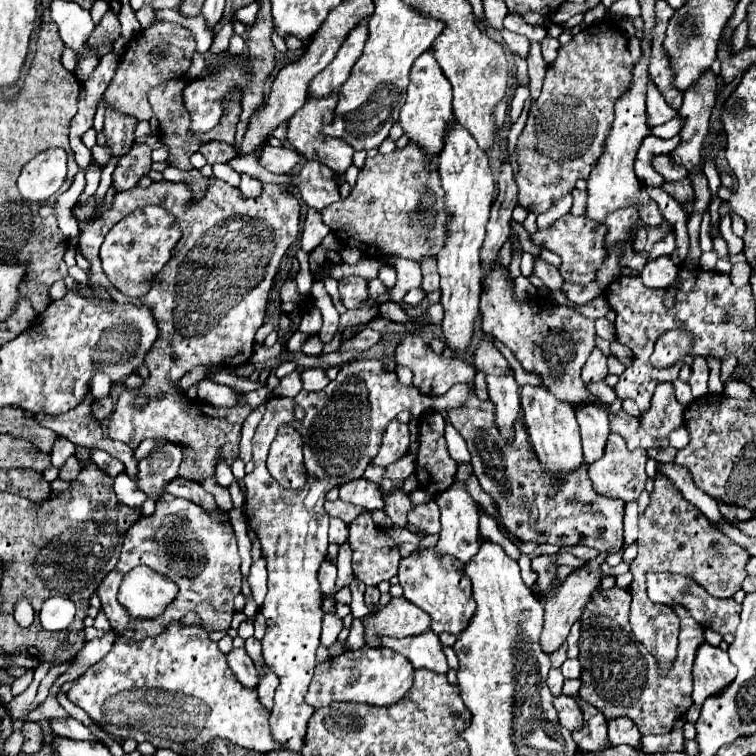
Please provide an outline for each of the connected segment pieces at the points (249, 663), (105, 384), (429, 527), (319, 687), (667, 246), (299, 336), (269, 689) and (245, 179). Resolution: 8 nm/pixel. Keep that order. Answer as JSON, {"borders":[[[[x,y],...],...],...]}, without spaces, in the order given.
{"borders":[[[[233,648],[229,654],[227,654],[227,662],[231,666],[231,670],[235,672],[235,676],[239,678],[241,684],[249,686],[249,688],[255,688],[257,686],[257,670],[253,666],[253,660],[249,658],[247,650],[245,648]]],[[[97,374],[93,378],[93,384],[91,384],[91,396],[93,396],[93,402],[99,400],[99,398],[105,398],[109,394],[109,388],[111,388],[111,380],[107,380],[105,374]]],[[[435,500],[417,504],[411,508],[411,514],[407,514],[409,526],[417,526],[423,534],[439,534],[439,506]]],[[[369,648],[345,650],[341,656],[329,658],[315,666],[315,676],[311,680],[305,702],[313,708],[329,706],[331,702],[365,702],[375,706],[391,706],[399,702],[413,684],[413,666],[391,648]]],[[[665,234],[665,238],[651,248],[649,260],[657,258],[657,256],[663,256],[663,254],[671,254],[673,250],[675,250],[675,234]]],[[[297,330],[287,341],[286,346],[289,351],[299,352],[303,343],[310,337],[309,334]]],[[[267,668],[267,670],[265,670],[265,678],[263,678],[263,680],[261,680],[261,684],[257,686],[259,702],[261,702],[267,710],[271,710],[271,708],[273,708],[273,692],[275,692],[277,684],[279,684],[277,676]]],[[[241,174],[241,184],[239,190],[243,192],[245,198],[255,198],[261,192],[261,182],[257,182],[255,178],[249,178],[247,174]]]]}

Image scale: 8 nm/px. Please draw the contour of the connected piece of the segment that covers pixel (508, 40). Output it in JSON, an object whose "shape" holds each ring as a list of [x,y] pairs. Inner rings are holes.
{"shape":[[[503,30],[501,32],[501,36],[503,36],[503,40],[505,40],[505,44],[507,44],[507,50],[511,52],[511,54],[515,54],[515,56],[519,56],[519,58],[527,58],[527,54],[529,54],[529,38],[525,38],[525,36],[521,36],[521,34],[515,34],[515,32],[509,32],[509,30]]]}

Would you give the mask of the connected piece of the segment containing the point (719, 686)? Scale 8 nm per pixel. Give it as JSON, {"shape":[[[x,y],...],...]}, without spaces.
{"shape":[[[703,644],[693,662],[693,702],[703,704],[707,696],[719,694],[737,674],[735,664],[721,648]]]}

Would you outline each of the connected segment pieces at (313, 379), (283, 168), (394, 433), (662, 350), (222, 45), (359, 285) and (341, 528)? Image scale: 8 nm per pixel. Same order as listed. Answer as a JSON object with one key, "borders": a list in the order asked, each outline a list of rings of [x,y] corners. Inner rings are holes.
{"borders":[[[[307,368],[307,370],[303,370],[301,380],[303,380],[303,388],[309,390],[309,392],[319,392],[329,384],[329,378],[327,378],[323,368]]],[[[267,144],[259,156],[259,164],[273,174],[289,174],[297,162],[299,162],[299,154],[293,148],[285,148],[285,146],[273,148]]],[[[399,420],[391,422],[383,434],[383,444],[379,454],[373,458],[372,464],[385,466],[399,458],[403,458],[409,450],[409,426],[401,424]]],[[[683,326],[667,330],[655,342],[655,350],[651,354],[651,364],[655,368],[669,368],[669,366],[685,360],[685,356],[691,352],[691,348],[693,348],[691,332],[687,332]]],[[[230,22],[223,26],[218,34],[215,35],[210,51],[216,55],[227,51],[230,38],[233,34],[233,23]]],[[[357,276],[341,278],[339,280],[339,296],[341,296],[341,304],[347,310],[359,310],[367,300],[367,280],[357,278]]],[[[331,518],[331,524],[329,524],[329,542],[345,544],[347,542],[347,534],[349,534],[349,526],[343,520],[339,520],[339,518]]]]}

